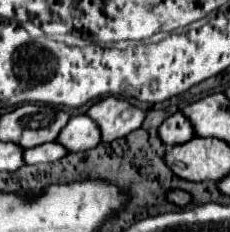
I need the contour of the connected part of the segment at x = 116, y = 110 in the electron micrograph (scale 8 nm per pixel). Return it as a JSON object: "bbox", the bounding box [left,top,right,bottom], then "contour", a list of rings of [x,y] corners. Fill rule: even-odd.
{"bbox":[86,98,144,142],"contour":[[[102,98],[90,106],[86,112],[100,128],[102,142],[112,142],[116,138],[124,138],[128,132],[140,128],[144,120],[144,112],[122,98]]]}

